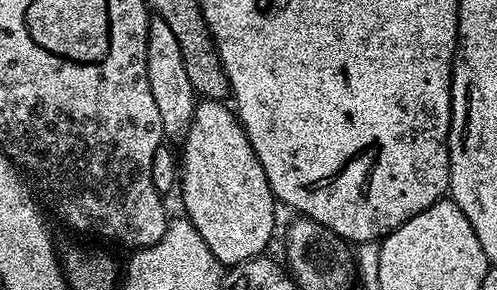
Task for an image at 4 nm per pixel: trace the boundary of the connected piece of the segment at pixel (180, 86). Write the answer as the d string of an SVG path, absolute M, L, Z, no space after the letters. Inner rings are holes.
M159 18L148 21L146 70L150 78L150 94L154 94L154 102L158 102L158 114L162 117L164 140L176 146L183 145L190 130L190 122L196 113L198 97L190 86L190 77L186 75L186 66L182 63L182 50L178 47L178 41L170 31L170 26L166 26L166 22Z

